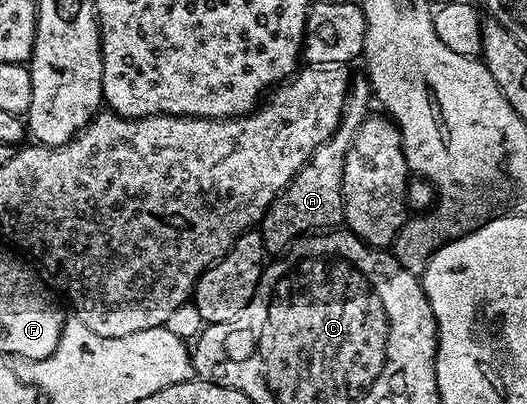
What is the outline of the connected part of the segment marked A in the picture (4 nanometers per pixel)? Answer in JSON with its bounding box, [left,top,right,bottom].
[258,76,374,255]

